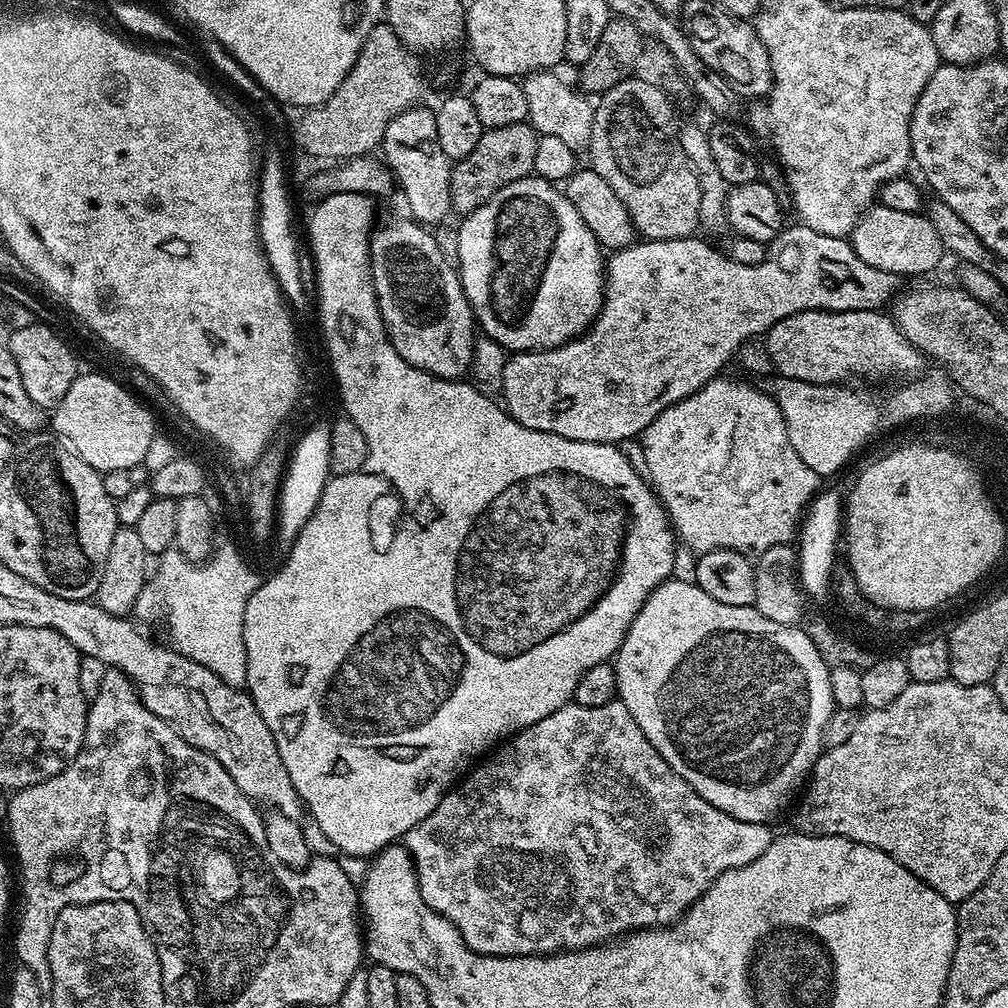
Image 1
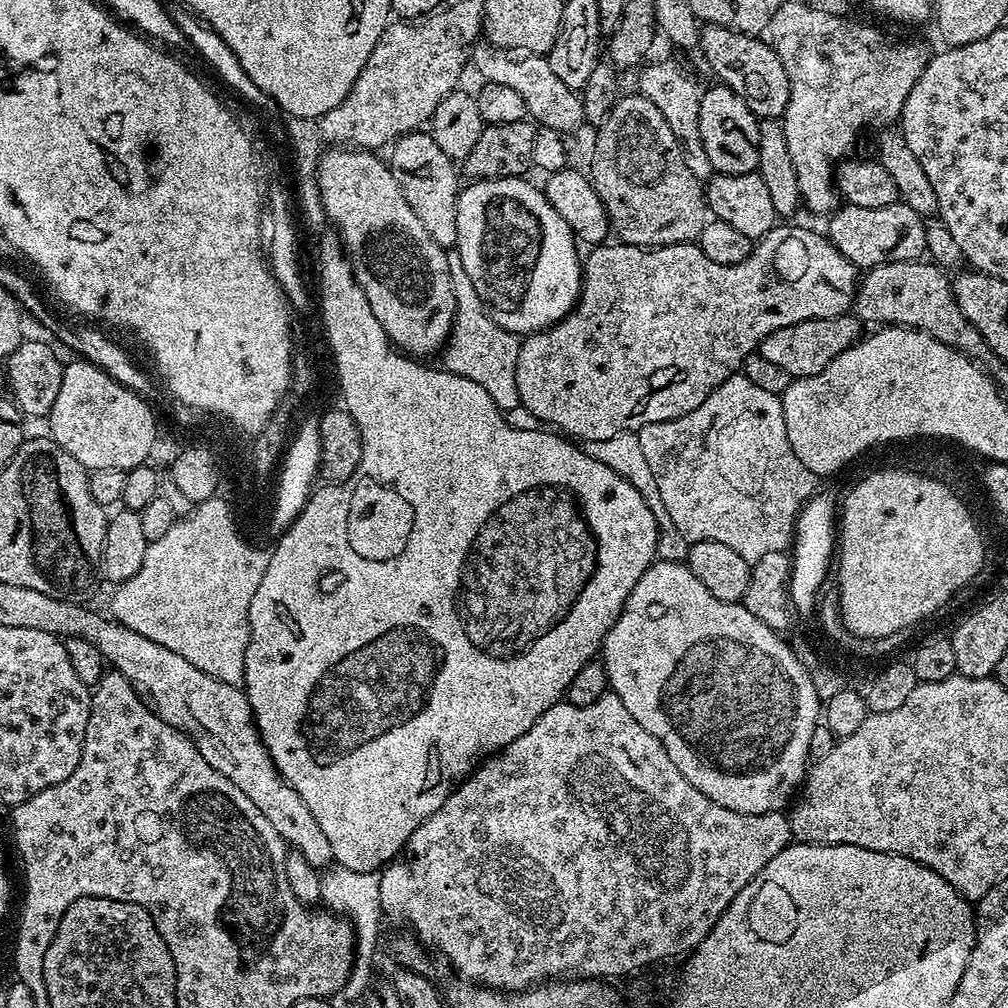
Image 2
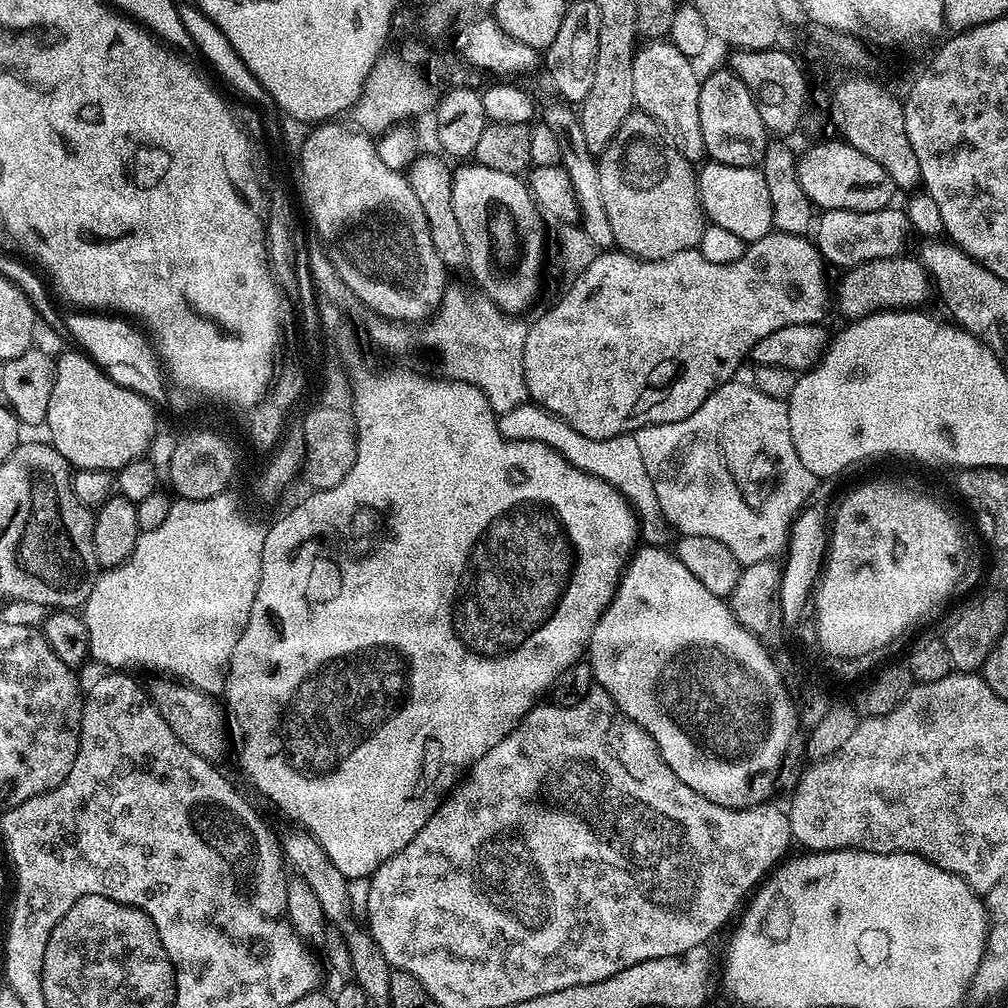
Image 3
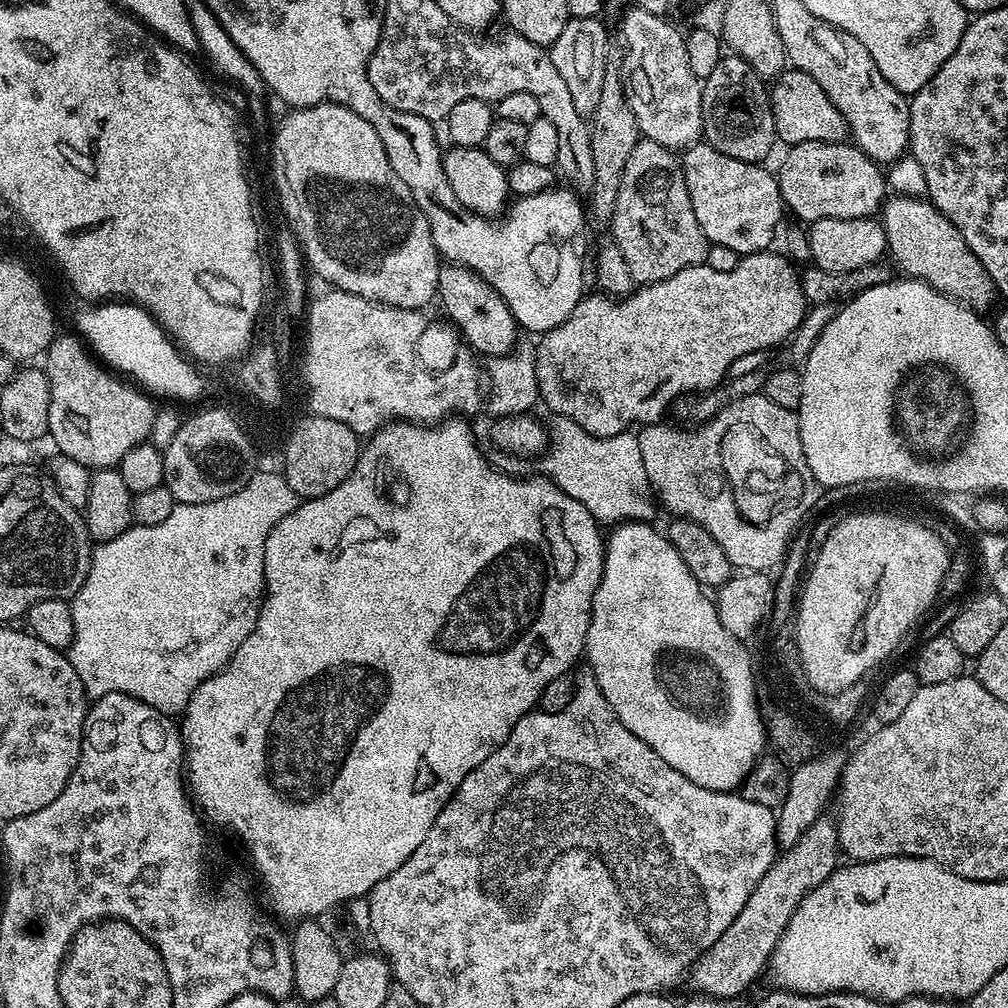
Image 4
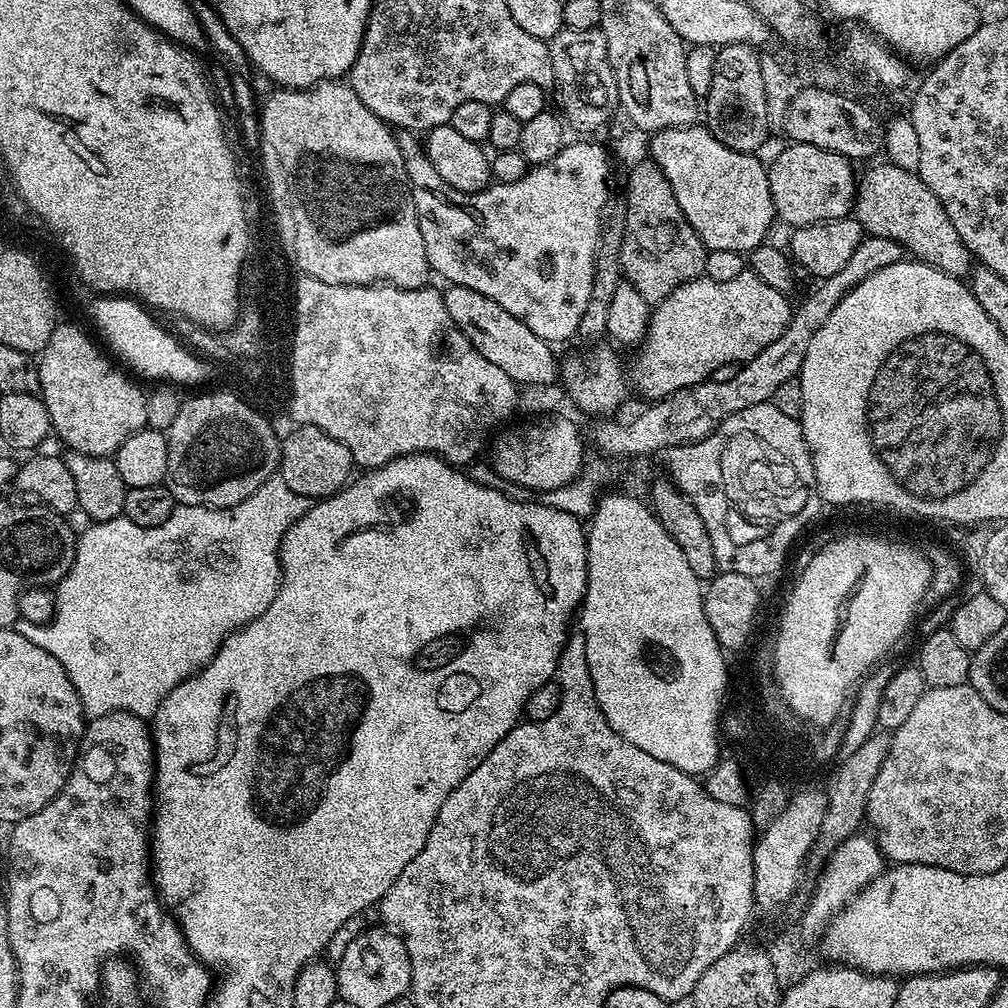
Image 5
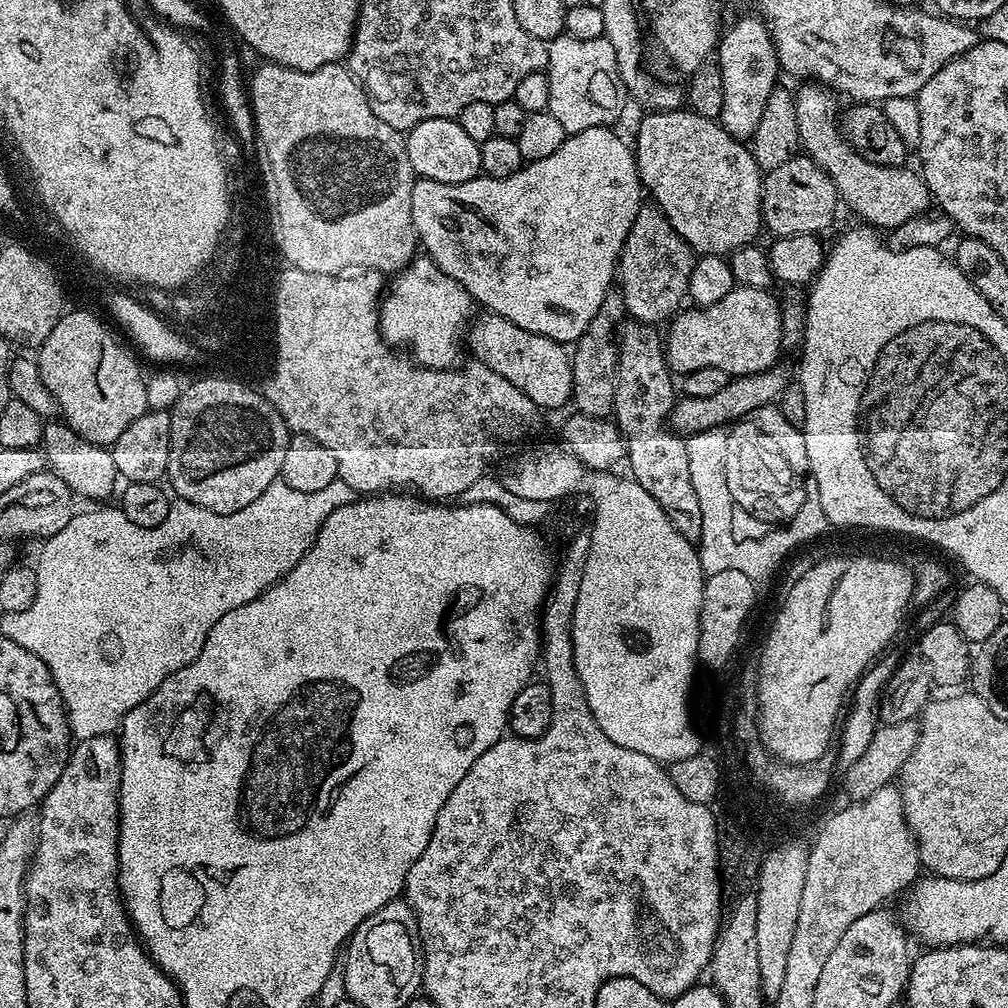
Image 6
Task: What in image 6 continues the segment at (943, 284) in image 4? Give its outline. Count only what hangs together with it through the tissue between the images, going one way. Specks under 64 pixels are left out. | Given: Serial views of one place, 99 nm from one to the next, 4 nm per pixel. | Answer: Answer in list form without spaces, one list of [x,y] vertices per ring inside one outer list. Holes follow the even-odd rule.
[[[815,82],[805,83],[803,87],[801,92],[795,93],[798,134],[803,151],[828,173],[836,187],[837,197],[848,203],[850,211],[857,212],[864,219],[861,221],[877,230],[897,228],[902,226],[902,222],[929,211],[933,199],[919,171],[907,172],[904,166],[891,168],[862,158],[862,154],[855,152],[845,140],[838,123],[842,107],[837,93]]]

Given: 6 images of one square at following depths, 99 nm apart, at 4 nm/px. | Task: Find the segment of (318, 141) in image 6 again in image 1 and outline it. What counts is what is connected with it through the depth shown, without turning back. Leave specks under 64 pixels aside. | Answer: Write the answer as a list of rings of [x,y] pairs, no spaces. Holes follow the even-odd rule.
[[[411,218],[382,224],[373,231],[372,239],[368,242],[368,253],[372,259],[372,281],[376,301],[394,350],[398,350],[398,354],[402,354],[402,358],[406,358],[410,366],[443,380],[467,377],[473,367],[478,325],[464,293],[459,271],[442,258],[433,233],[425,225]]]

